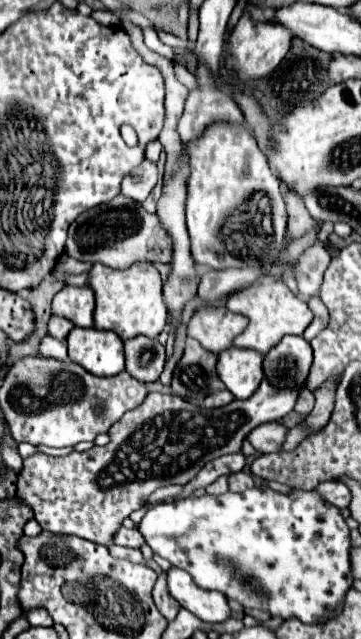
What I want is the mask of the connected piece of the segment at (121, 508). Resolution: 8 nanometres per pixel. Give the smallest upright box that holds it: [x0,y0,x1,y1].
[18,380,298,546]

